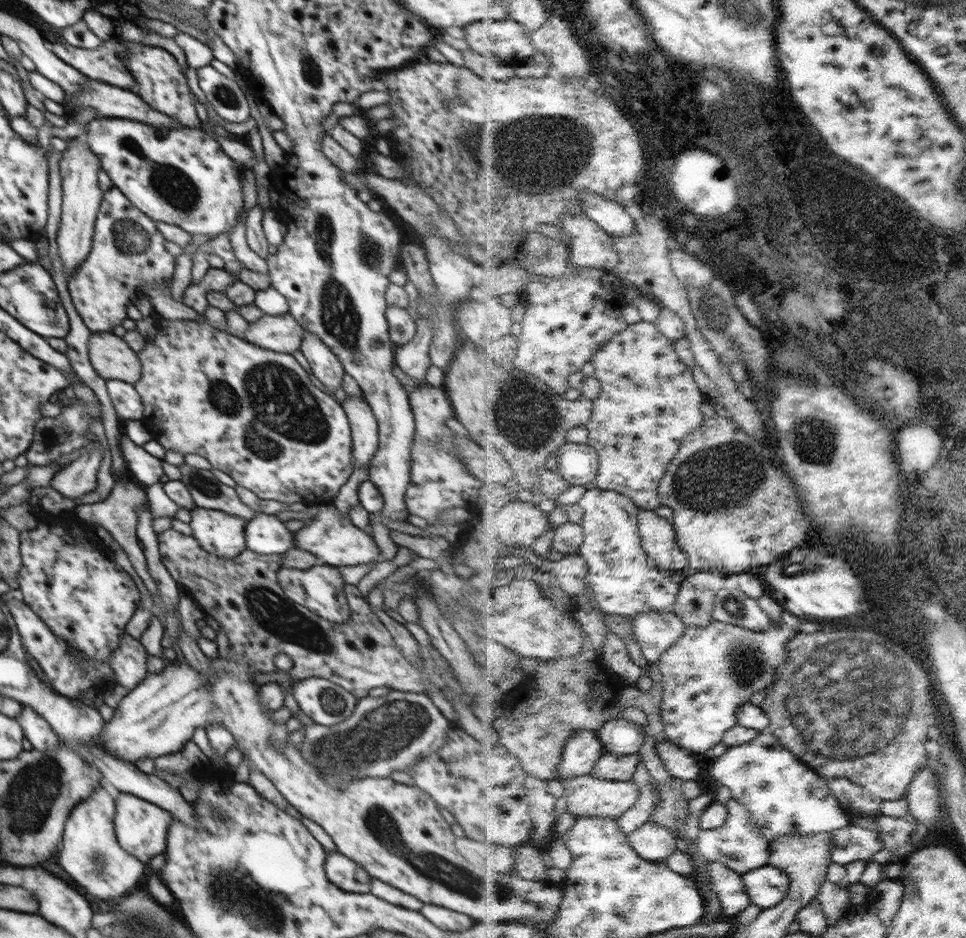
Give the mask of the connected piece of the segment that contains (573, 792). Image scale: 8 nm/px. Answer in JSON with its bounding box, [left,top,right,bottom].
[561,772,642,819]

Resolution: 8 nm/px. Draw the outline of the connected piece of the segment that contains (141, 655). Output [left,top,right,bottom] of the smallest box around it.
[110,633,148,693]

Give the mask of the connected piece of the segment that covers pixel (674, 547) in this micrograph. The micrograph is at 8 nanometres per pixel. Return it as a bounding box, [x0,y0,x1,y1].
[640,507,691,575]

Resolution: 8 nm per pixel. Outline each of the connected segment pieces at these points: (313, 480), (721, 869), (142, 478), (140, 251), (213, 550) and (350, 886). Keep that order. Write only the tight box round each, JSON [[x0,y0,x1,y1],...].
[[133,318,354,506],[708,862,753,917],[121,435,165,488],[67,186,176,333],[191,506,246,558],[324,851,370,893]]

